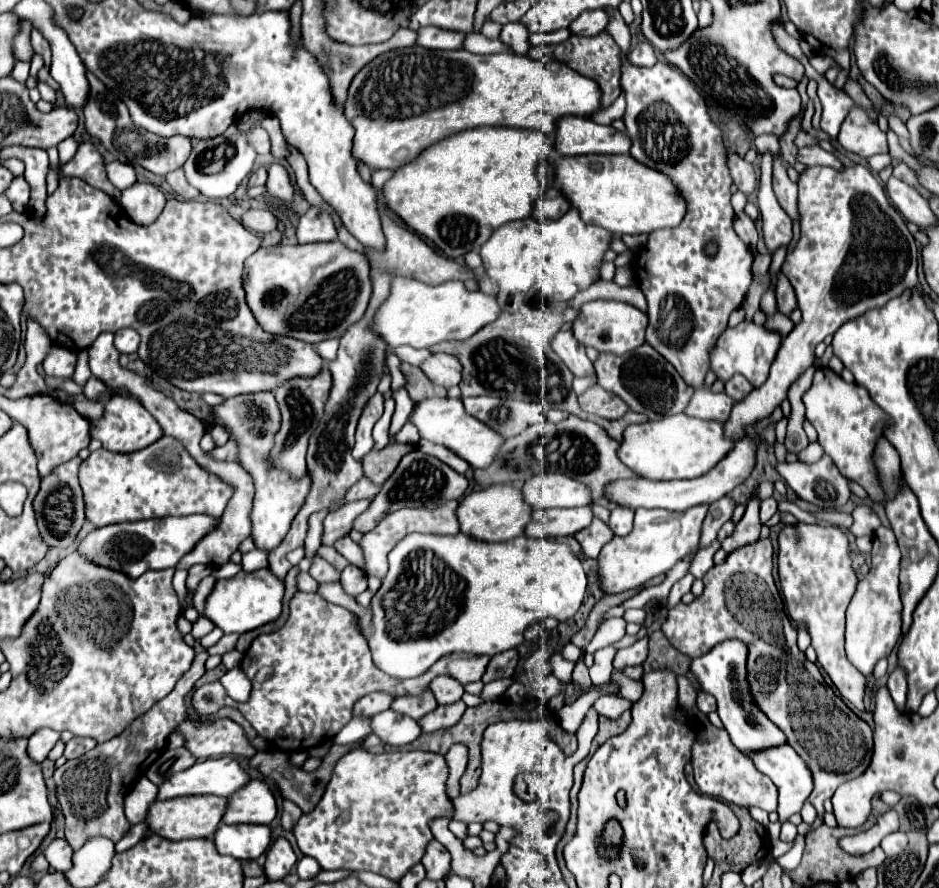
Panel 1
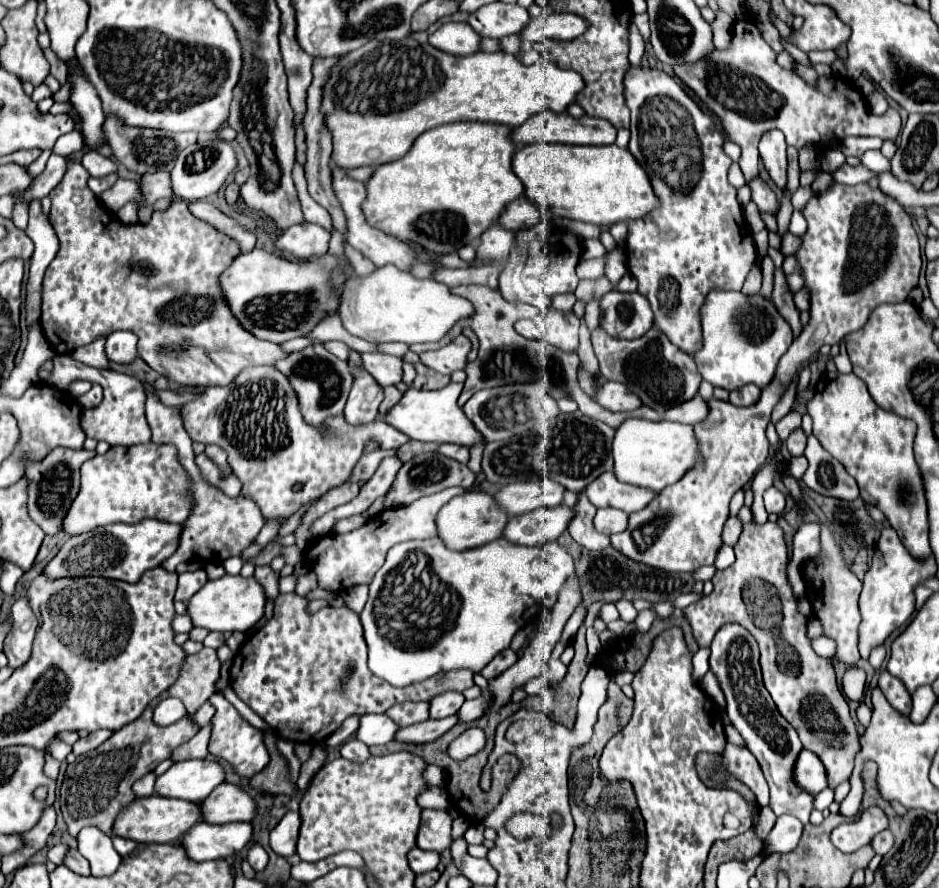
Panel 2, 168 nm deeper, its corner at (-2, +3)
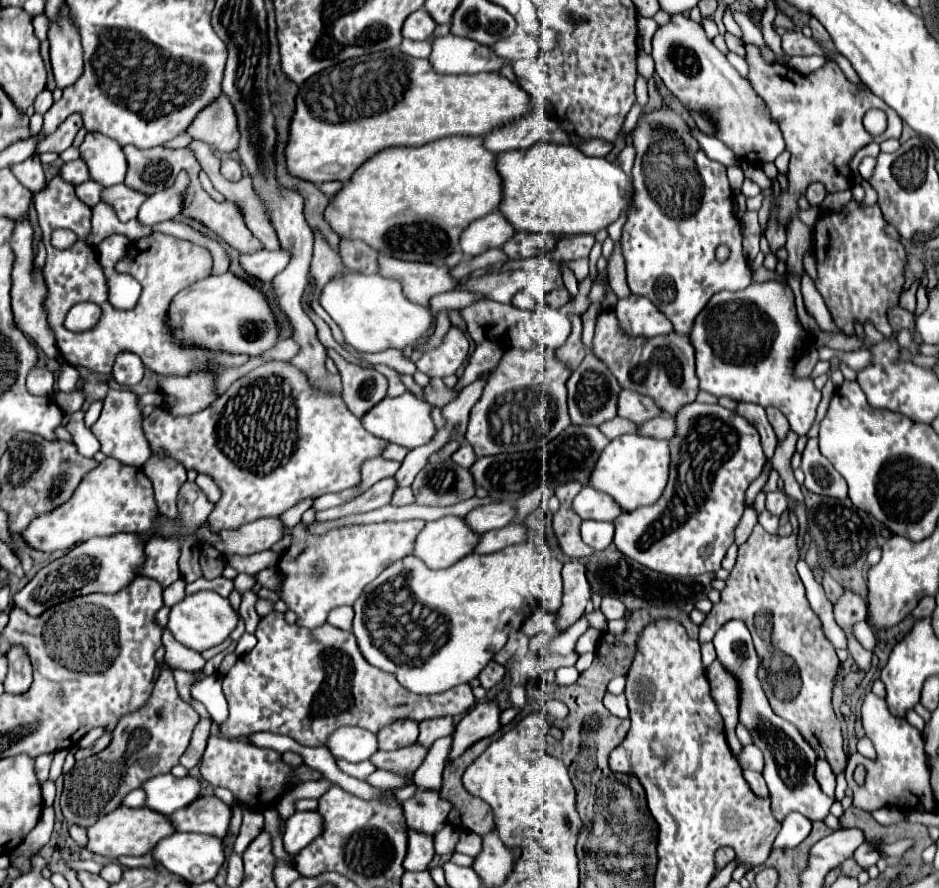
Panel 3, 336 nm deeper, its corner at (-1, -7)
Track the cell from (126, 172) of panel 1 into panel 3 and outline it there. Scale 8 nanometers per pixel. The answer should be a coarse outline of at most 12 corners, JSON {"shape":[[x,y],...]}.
{"shape":[[83,160],[63,164],[61,174],[73,186],[91,180]]}

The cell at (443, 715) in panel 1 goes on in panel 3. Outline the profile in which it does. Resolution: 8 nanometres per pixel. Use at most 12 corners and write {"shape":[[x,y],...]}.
{"shape":[[419,742],[399,750],[377,750],[371,762],[403,776],[423,764]]}

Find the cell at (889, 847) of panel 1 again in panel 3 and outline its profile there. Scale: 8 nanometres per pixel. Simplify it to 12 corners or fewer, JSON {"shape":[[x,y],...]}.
{"shape":[[861,844],[853,856],[861,868],[877,864],[881,854],[871,844]]}

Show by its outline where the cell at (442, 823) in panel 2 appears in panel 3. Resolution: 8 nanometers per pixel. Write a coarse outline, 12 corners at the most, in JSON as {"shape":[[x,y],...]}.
{"shape":[[439,792],[403,802],[407,826],[435,836],[447,824],[451,804]]}

